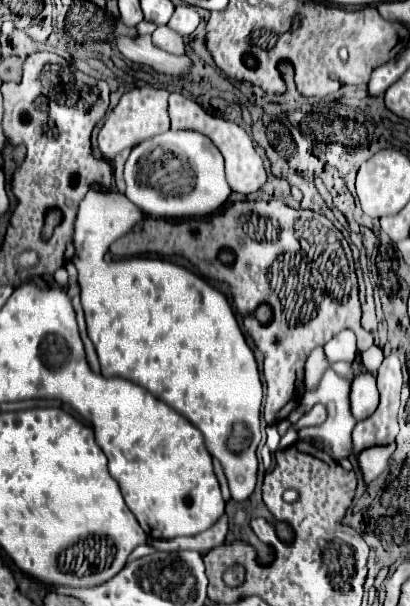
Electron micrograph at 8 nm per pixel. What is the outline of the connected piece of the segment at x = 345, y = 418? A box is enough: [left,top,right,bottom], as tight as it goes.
[300,370,356,460]

